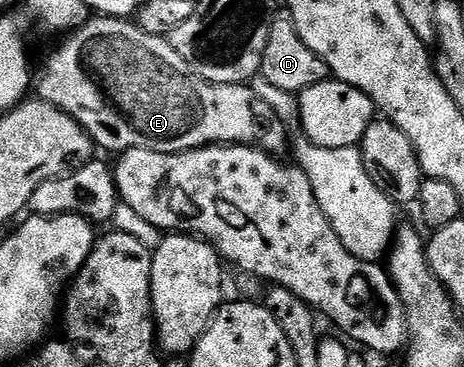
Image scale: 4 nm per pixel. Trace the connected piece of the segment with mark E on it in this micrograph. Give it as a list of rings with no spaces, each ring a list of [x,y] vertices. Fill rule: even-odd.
[[[92,16],[80,23],[67,35],[68,42],[64,42],[48,59],[44,62],[44,67],[39,67],[34,78],[34,94],[41,102],[48,102],[51,106],[56,106],[62,112],[66,112],[75,122],[92,137],[93,143],[104,150],[116,150],[123,152],[133,150],[133,148],[146,148],[150,152],[166,152],[167,154],[185,154],[188,150],[197,150],[199,146],[218,146],[221,144],[235,144],[237,146],[254,146],[261,150],[268,151],[273,156],[287,155],[290,150],[290,138],[286,133],[286,127],[282,120],[276,118],[274,108],[266,104],[252,91],[251,85],[235,82],[234,84],[214,84],[200,78],[189,70],[186,60],[174,52],[171,41],[167,37],[159,34],[146,32],[141,26],[137,26],[135,21],[123,18],[110,18],[107,16]]]

